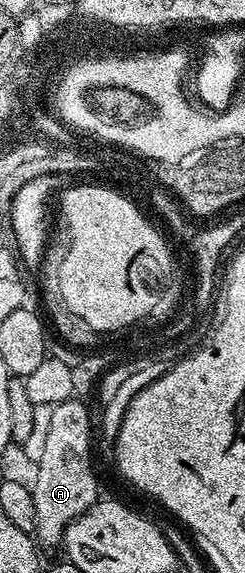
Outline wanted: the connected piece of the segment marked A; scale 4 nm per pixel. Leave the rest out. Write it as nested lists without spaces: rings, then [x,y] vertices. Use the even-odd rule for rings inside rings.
[[[72,397],[51,409],[45,450],[37,461],[39,472],[35,475],[35,483],[30,484],[33,505],[37,505],[34,534],[40,544],[58,544],[67,532],[67,526],[101,498],[99,479],[91,464],[91,415],[83,403],[86,402],[82,398]]]

